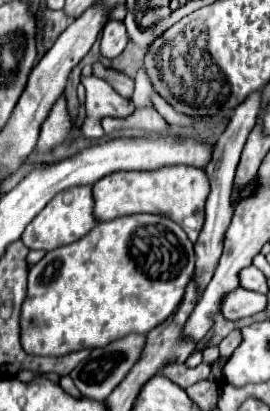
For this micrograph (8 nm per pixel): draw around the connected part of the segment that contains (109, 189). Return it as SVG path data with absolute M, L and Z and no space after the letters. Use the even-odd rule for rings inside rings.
M174 165L158 171L122 171L102 177L92 185L94 195L94 217L96 221L110 221L130 213L156 213L176 221L188 235L190 241L198 239L204 223L204 203L210 193L206 173L196 167Z

